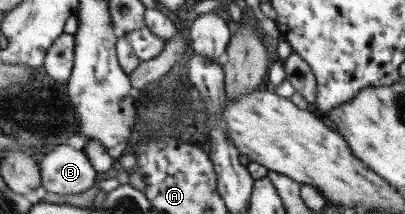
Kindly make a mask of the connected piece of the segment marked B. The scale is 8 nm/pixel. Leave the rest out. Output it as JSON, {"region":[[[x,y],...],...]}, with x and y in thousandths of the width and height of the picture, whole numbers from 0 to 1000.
{"region":[[[153,673],[123,701],[96,762],[104,864],[146,907],[207,902],[242,808],[198,673]]]}

